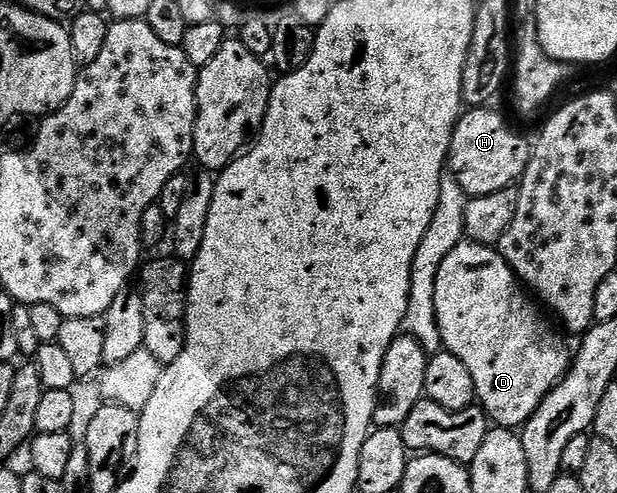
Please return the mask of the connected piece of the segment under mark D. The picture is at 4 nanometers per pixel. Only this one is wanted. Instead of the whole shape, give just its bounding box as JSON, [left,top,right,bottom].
[436,240,572,428]

